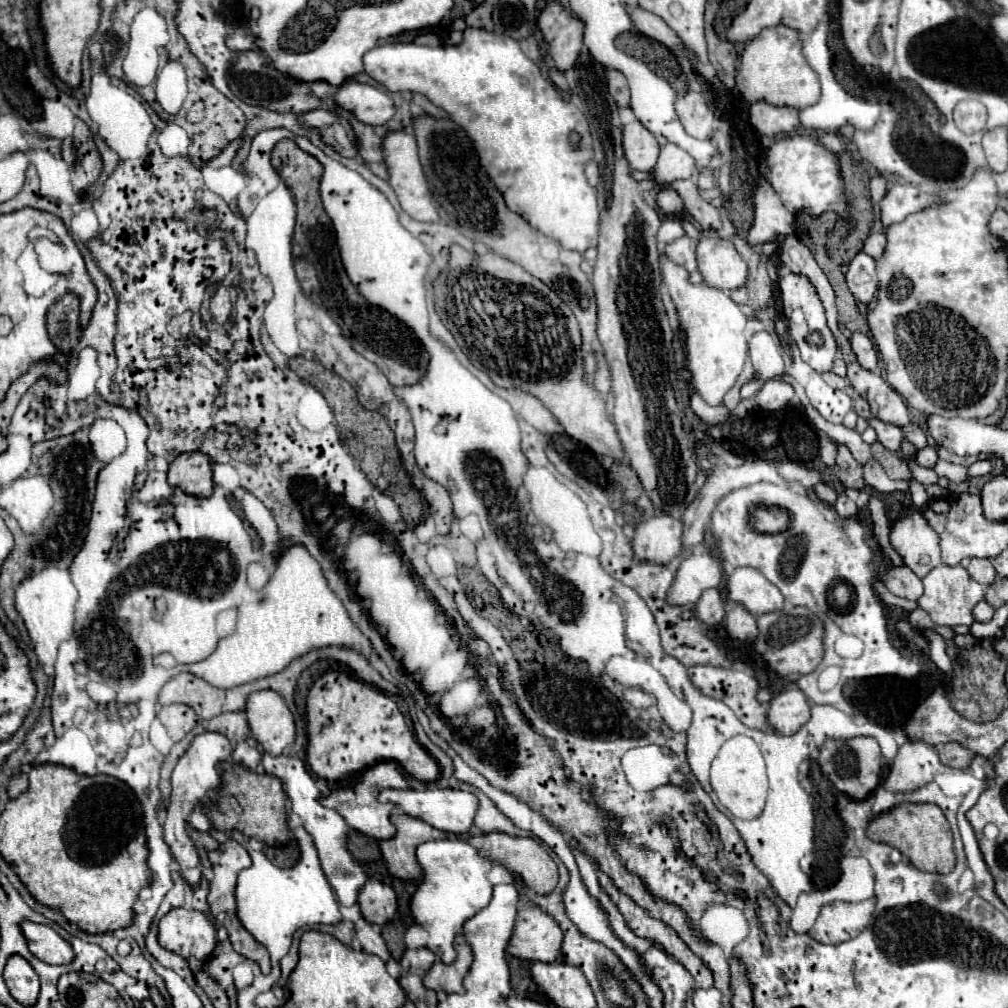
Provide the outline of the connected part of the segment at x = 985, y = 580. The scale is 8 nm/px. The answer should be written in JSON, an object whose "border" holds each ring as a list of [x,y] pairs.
{"border":[[[971,558],[971,560],[967,562],[967,572],[969,572],[969,576],[971,576],[975,582],[985,584],[985,586],[993,584],[995,578],[997,578],[997,572],[995,572],[995,568],[993,568],[993,562],[987,560],[987,558],[985,558],[985,560],[981,560],[981,558]]]}

